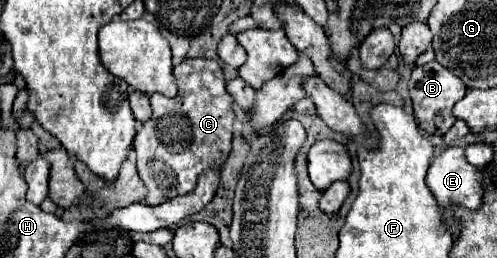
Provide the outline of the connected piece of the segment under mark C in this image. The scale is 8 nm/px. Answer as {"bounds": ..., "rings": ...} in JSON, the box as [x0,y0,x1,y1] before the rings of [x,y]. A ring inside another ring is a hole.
{"bounds":[134,59,234,205],"rings":[[[186,59],[182,61],[182,65],[174,67],[174,77],[178,81],[178,95],[174,99],[168,99],[164,95],[150,95],[150,105],[152,105],[152,119],[148,119],[146,123],[140,125],[140,131],[134,139],[134,151],[136,151],[136,159],[138,159],[138,173],[140,173],[140,179],[144,181],[144,185],[148,187],[148,197],[146,197],[146,205],[160,205],[172,197],[178,197],[178,195],[186,195],[190,193],[194,187],[196,187],[196,179],[198,175],[216,159],[216,157],[224,157],[226,153],[230,153],[230,145],[232,145],[232,131],[234,131],[234,99],[232,95],[226,91],[226,79],[224,79],[224,73],[218,65],[218,61],[212,61],[212,59]]]}

